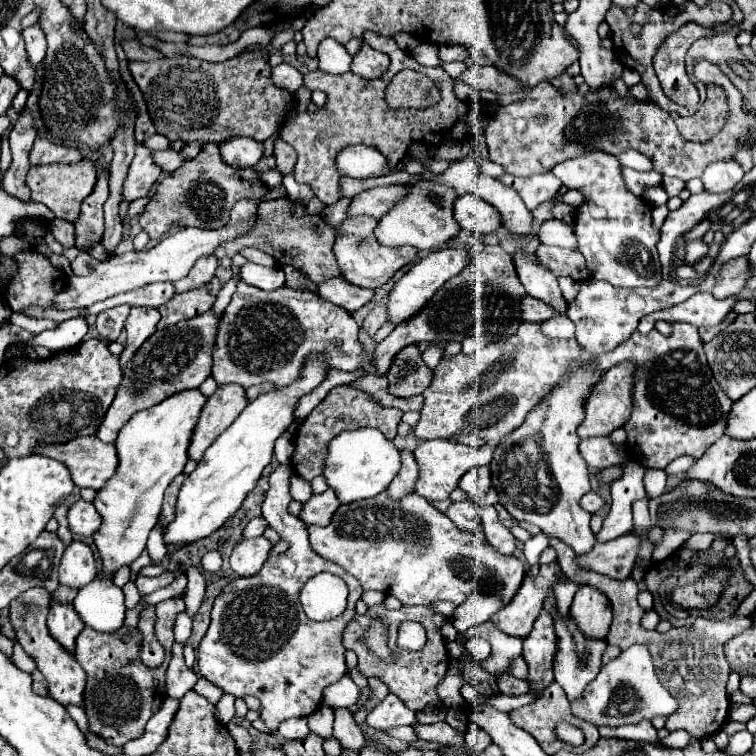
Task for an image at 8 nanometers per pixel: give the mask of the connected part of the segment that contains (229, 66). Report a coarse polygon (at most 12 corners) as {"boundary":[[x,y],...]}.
{"boundary":[[266,48],[130,62],[152,120],[186,144],[264,142],[292,100]]}

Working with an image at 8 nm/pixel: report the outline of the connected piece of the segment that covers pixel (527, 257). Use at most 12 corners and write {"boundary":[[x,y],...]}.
{"boundary":[[520,244],[514,258],[526,292],[566,312],[566,300],[554,274],[526,254]]}

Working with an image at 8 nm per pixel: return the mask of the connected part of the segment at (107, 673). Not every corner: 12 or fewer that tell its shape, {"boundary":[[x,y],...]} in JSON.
{"boundary":[[183,599],[156,604],[165,659],[146,668],[142,636],[84,628],[88,730],[124,746],[164,702]]}

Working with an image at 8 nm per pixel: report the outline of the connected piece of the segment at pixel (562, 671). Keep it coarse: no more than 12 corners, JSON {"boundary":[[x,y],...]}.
{"boundary":[[556,618],[554,680],[568,700],[594,680],[606,642],[586,640]]}

